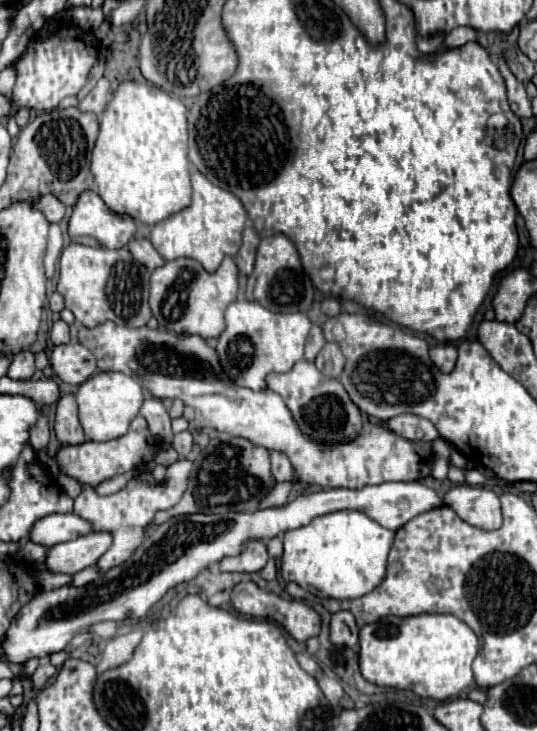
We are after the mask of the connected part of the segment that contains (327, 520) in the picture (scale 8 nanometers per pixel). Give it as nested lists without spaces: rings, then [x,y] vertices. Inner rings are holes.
[[[336,511],[312,519],[306,527],[284,533],[284,555],[282,555],[282,577],[294,581],[320,598],[356,599],[378,587],[386,575],[386,559],[394,541],[394,533],[372,521],[360,511]]]

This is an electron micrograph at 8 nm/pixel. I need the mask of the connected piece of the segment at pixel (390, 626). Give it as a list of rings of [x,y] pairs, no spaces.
[[[454,615],[382,617],[360,629],[360,671],[380,687],[412,689],[420,697],[446,701],[472,685],[472,661],[478,637]]]

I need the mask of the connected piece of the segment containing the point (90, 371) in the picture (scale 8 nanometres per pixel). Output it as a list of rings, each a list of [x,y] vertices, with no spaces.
[[[66,343],[54,347],[50,355],[50,365],[64,383],[72,385],[84,383],[98,371],[96,357],[80,343]]]

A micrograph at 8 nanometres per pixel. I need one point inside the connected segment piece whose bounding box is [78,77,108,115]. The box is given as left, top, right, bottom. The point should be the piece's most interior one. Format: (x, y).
(96, 100)

